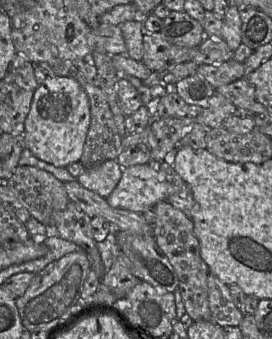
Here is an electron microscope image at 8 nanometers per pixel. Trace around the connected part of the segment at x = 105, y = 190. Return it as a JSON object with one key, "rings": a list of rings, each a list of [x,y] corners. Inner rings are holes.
{"rings":[[[106,160],[95,166],[87,167],[77,177],[77,181],[88,190],[107,198],[118,185],[123,168],[116,160]]]}

